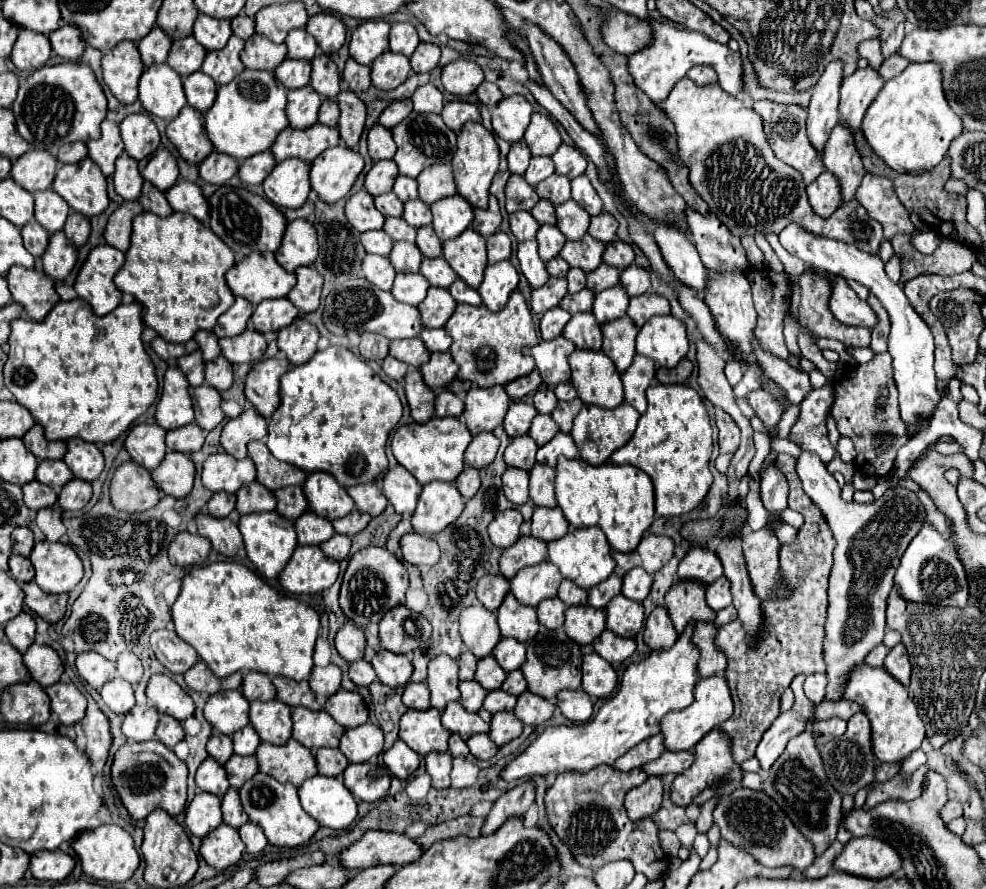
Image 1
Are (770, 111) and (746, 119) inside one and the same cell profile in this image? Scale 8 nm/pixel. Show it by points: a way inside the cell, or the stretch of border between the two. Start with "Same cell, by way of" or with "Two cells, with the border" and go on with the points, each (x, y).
Two cells, with the border (751, 104), (752, 109), (761, 115), (769, 146), (775, 153), (775, 156), (785, 162), (785, 164), (797, 169), (798, 173), (802, 174), (805, 183)

